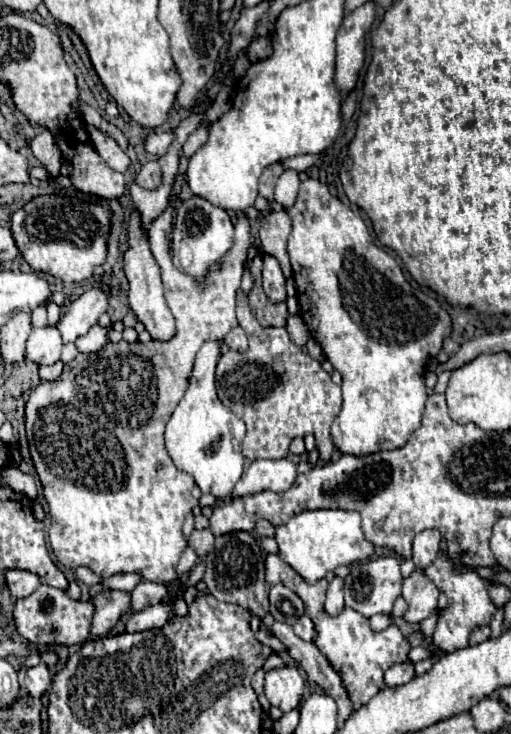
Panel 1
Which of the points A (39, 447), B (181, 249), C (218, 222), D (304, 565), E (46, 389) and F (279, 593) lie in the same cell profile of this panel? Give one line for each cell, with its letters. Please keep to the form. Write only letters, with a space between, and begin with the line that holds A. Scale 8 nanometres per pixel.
A E
B C
D
F

